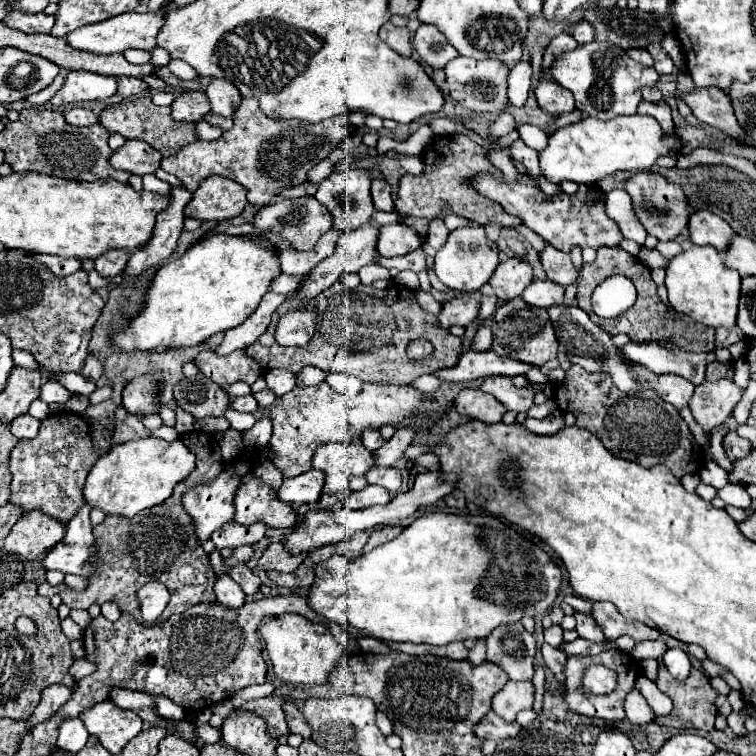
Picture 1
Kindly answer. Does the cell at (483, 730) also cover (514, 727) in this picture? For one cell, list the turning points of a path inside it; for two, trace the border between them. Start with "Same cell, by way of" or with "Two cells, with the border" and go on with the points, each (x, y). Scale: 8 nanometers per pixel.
Same cell, by way of (499, 731)

